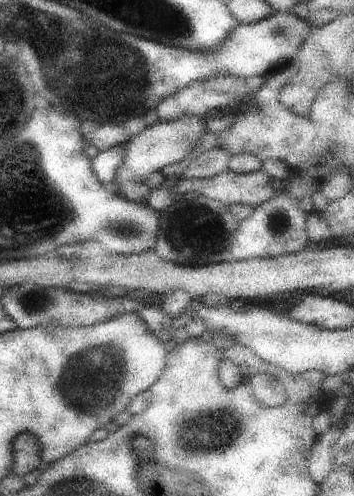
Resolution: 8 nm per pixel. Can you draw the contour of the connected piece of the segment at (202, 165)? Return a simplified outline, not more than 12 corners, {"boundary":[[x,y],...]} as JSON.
{"boundary":[[222,147],[202,151],[181,177],[206,179],[228,169]]}

